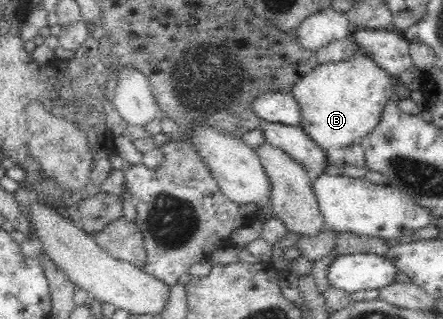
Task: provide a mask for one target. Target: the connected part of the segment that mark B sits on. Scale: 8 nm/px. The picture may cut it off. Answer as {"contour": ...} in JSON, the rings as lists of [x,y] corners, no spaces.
{"contour":[[[361,50],[349,60],[318,64],[290,89],[300,106],[299,126],[325,152],[346,149],[362,141],[380,121],[388,99],[394,95],[390,74]]]}

